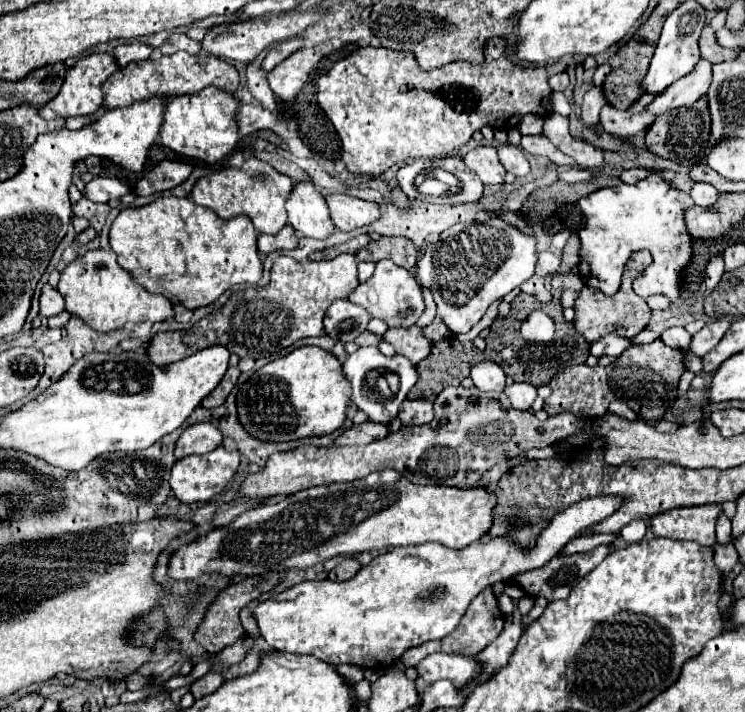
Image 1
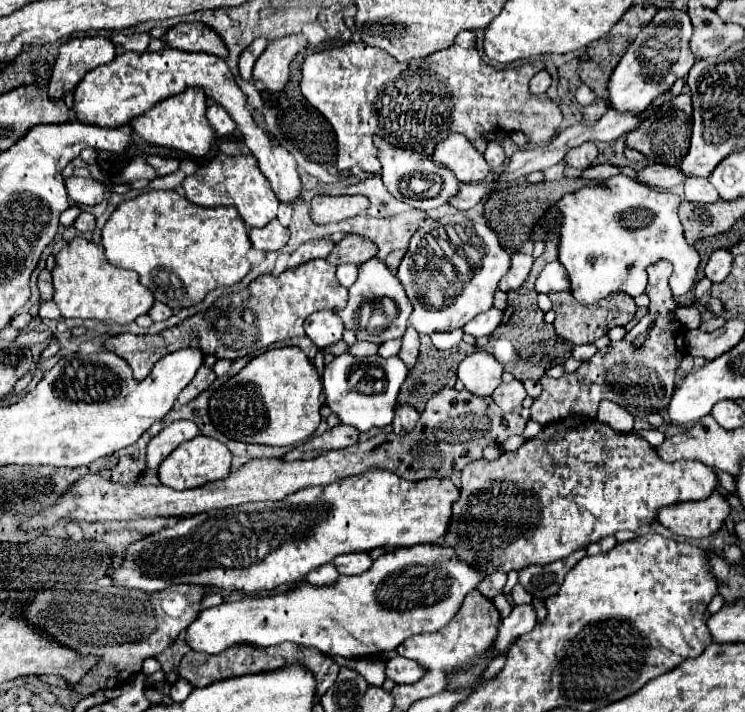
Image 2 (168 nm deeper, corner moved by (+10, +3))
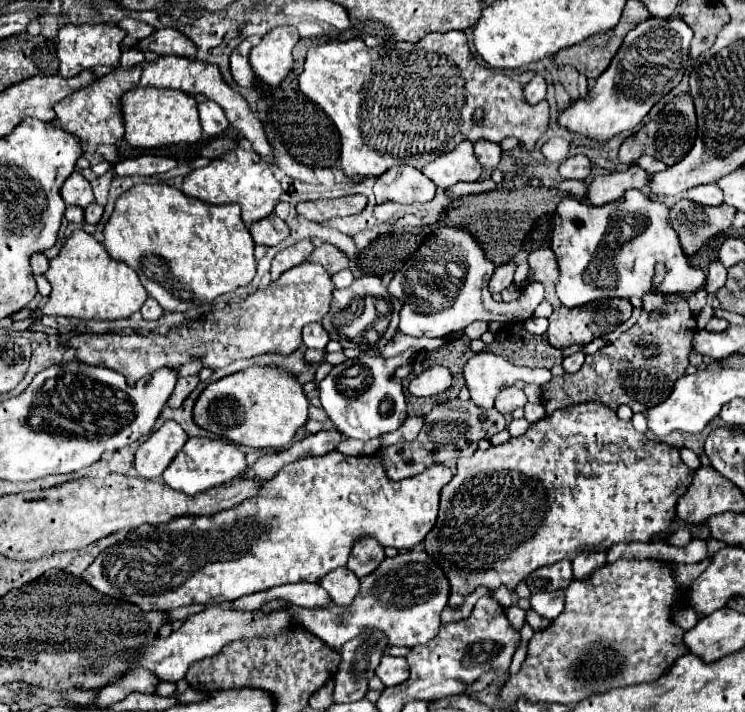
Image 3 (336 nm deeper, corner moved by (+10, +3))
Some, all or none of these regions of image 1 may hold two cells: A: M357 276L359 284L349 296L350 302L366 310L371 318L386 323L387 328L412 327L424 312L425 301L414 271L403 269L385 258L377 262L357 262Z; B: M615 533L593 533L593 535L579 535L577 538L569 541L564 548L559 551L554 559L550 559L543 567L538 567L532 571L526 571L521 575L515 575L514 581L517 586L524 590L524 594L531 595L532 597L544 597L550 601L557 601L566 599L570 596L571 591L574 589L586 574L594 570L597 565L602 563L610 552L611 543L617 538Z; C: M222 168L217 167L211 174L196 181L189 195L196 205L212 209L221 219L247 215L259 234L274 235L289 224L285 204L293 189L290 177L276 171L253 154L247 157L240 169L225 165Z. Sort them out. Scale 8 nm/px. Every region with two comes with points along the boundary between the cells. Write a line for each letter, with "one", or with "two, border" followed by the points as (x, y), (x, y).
A: two, border (375, 262), (371, 275), (359, 283)
B: two, border (608, 546), (604, 543), (598, 544), (587, 551), (576, 552), (568, 556), (557, 556)
C: one

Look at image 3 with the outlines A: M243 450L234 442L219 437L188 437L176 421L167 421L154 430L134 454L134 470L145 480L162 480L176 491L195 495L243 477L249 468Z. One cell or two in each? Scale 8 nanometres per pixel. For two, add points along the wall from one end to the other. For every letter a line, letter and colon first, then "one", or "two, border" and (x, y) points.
A: two, border (189, 437), (164, 468), (161, 479)

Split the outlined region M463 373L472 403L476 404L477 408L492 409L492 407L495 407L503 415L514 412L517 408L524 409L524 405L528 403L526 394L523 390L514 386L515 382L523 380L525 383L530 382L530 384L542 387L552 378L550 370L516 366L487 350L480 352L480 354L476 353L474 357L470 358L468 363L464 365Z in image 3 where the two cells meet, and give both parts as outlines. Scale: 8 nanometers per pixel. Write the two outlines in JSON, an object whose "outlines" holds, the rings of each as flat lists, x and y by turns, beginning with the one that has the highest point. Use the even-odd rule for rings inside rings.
{"outlines":[[[490,351,476,353,463,369,467,390,477,408,492,409,499,392,518,380,541,386,552,378,550,370,516,366]],[[512,385,508,388,504,388,504,390,496,396,495,408,504,415,509,412,514,412,517,408,524,409,524,405,527,403,528,400,526,400,524,391]]]}

